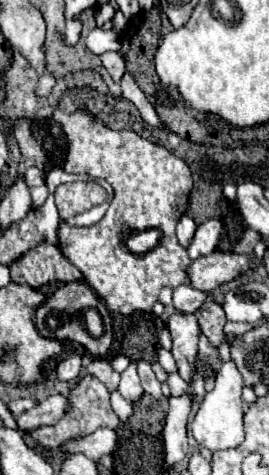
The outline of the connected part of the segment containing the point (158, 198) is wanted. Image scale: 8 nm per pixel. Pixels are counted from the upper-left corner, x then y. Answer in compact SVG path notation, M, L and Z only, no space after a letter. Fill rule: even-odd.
M56 110L52 118L62 126L68 140L64 170L70 174L104 178L114 186L114 200L110 202L106 220L90 228L58 230L60 252L84 274L86 282L108 302L110 310L120 314L130 314L134 310L150 312L162 288L188 284L186 268L190 256L174 234L178 218L188 208L188 194L192 190L188 164L164 146L152 144L132 130L108 130L88 110L70 114ZM146 228L162 232L156 248L144 254L132 254L124 248L124 236L128 232Z

